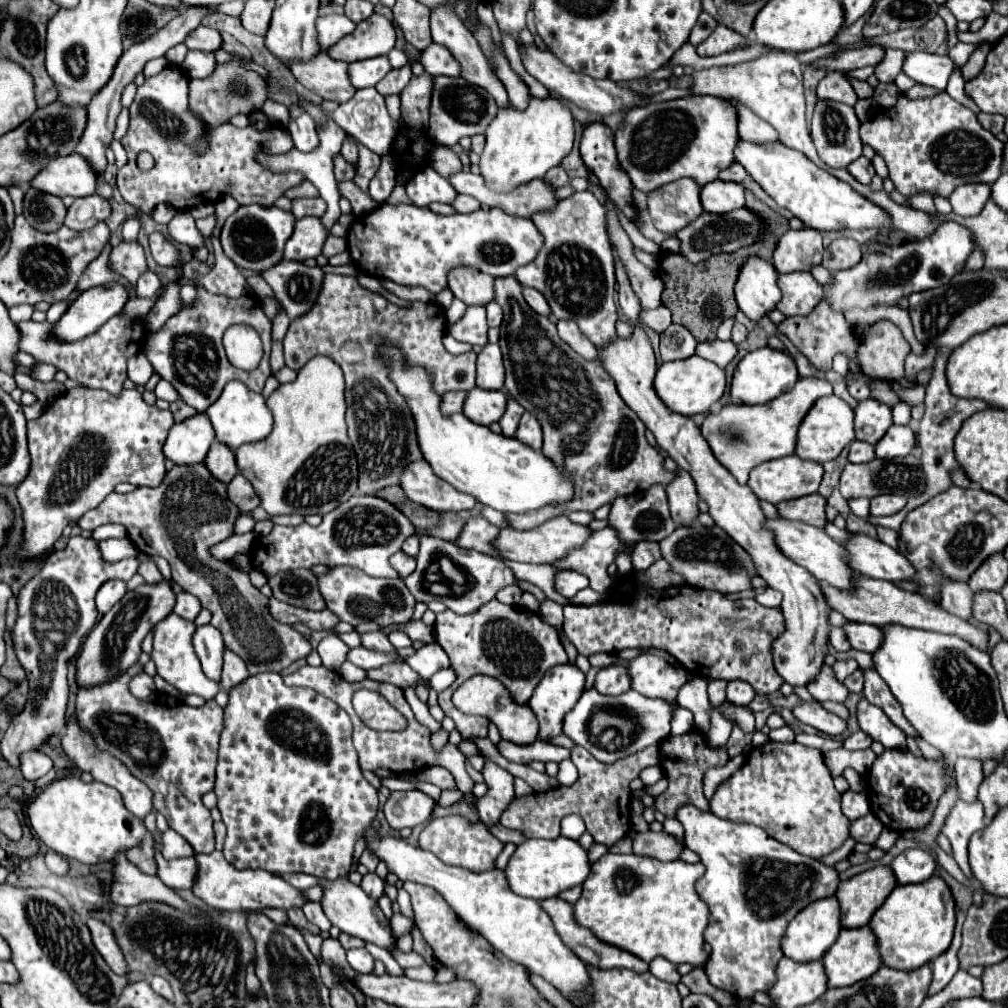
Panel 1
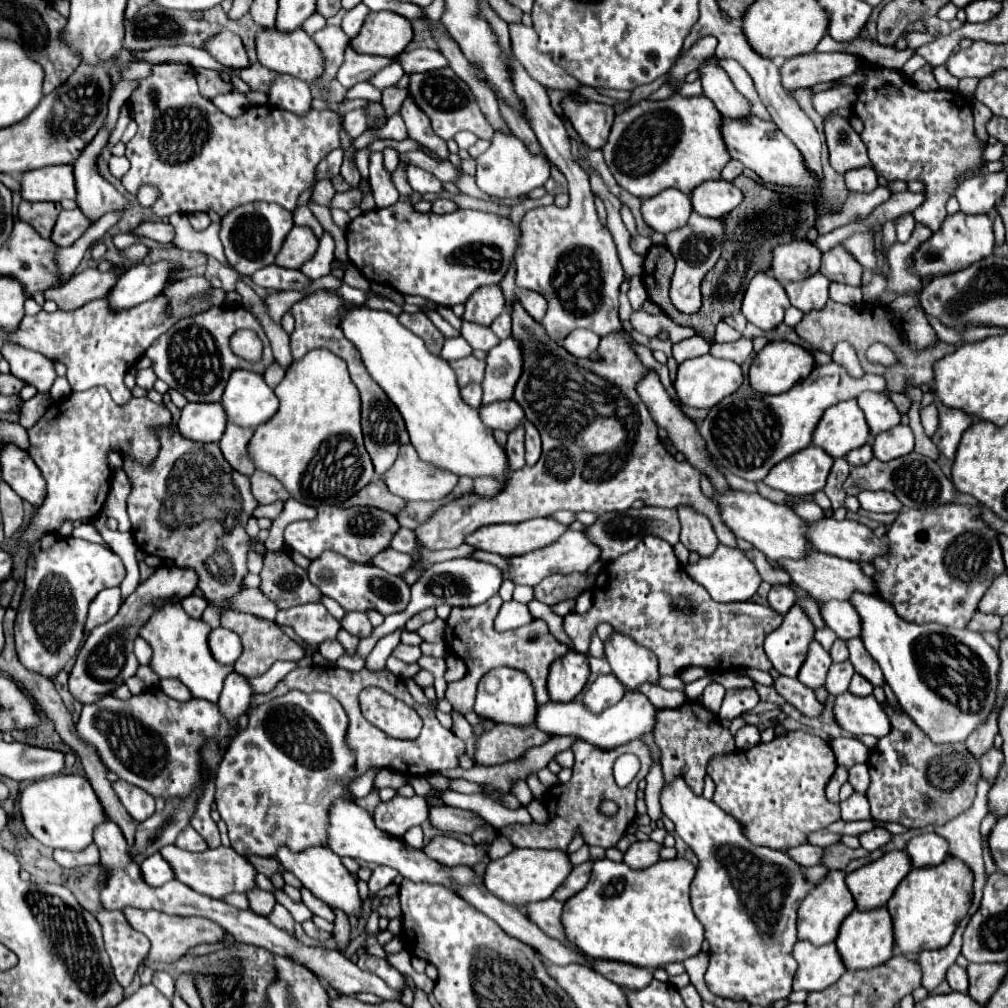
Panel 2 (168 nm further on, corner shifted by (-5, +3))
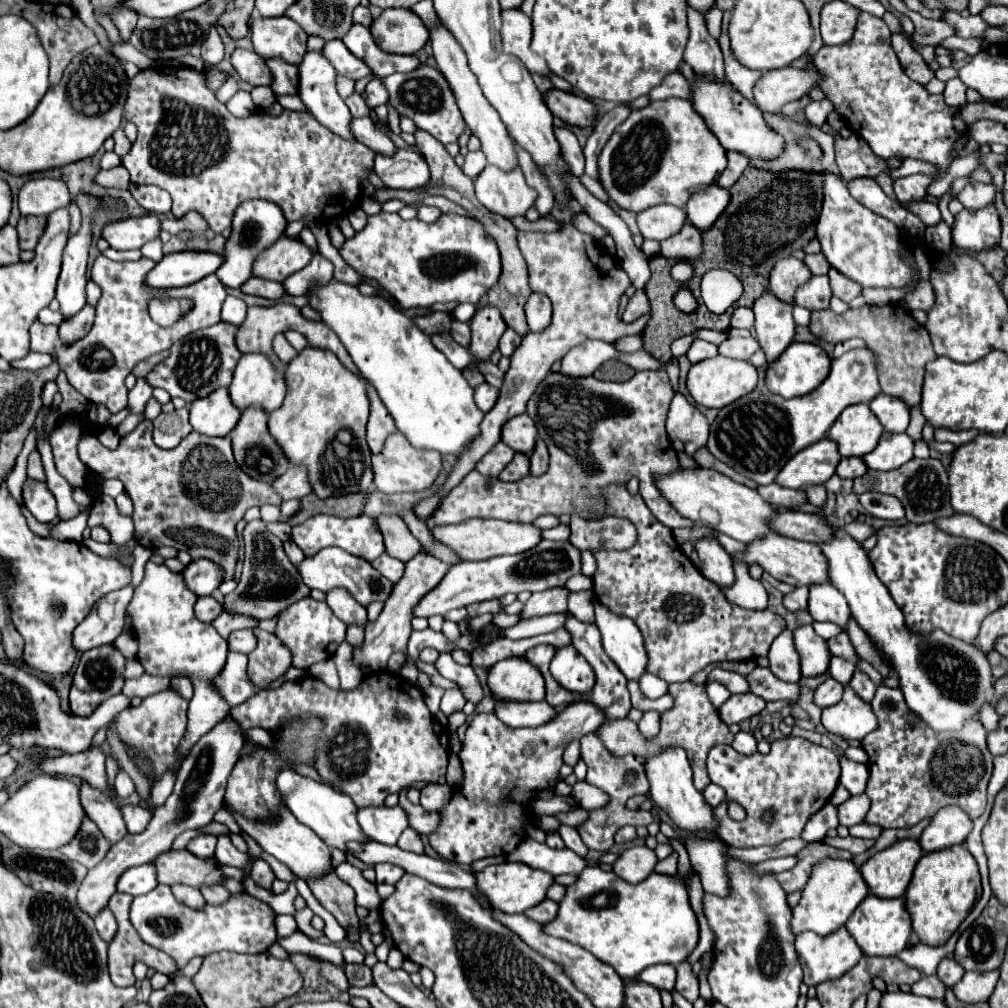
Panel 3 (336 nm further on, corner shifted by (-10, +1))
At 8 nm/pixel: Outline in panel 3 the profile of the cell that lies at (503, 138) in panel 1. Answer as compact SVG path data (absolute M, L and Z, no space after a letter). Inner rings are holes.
M486 165L484 171L474 179L478 201L492 213L506 219L526 215L536 201L536 191L526 185L526 179L518 169L506 173L498 167Z

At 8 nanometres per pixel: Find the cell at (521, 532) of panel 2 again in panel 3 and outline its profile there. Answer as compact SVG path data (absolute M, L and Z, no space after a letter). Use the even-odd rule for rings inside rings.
M468 519L456 525L432 527L430 533L436 541L450 547L462 561L482 561L482 559L492 559L498 555L516 555L516 553L500 553L500 551L522 551L524 553L542 541L540 529L534 525L508 523L508 521L496 521L496 519Z

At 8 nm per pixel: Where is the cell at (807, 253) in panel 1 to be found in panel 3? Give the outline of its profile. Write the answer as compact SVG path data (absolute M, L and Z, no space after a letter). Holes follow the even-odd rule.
M784 257L770 271L768 291L772 295L776 295L780 301L794 305L794 291L800 285L804 285L810 277L812 277L812 273L808 271L808 267L802 261L794 259L794 257Z

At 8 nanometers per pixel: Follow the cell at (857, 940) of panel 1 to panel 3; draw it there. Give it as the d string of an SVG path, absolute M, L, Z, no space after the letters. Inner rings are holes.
M870 893L864 899L864 903L860 903L860 907L856 907L856 911L852 913L852 917L846 923L846 929L850 931L850 935L856 939L856 943L860 945L860 949L866 955L892 957L908 945L908 939L912 933L912 921L910 921L910 913L906 911L906 899L904 897L880 899Z

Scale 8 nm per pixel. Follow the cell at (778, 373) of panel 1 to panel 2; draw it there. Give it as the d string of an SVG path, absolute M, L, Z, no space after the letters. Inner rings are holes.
M789 341L767 343L749 367L749 383L755 391L777 395L803 381L813 369L813 357L801 345Z

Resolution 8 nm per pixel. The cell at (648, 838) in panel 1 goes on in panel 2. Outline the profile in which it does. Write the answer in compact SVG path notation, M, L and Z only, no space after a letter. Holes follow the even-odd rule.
M637 841L637 843L633 843L629 849L627 849L627 853L625 853L625 857L623 857L623 861L629 865L629 867L633 867L633 869L645 869L645 867L649 867L649 865L653 865L653 863L657 863L661 857L659 857L659 851L663 849L665 845L661 845L661 843L655 843L655 841Z

